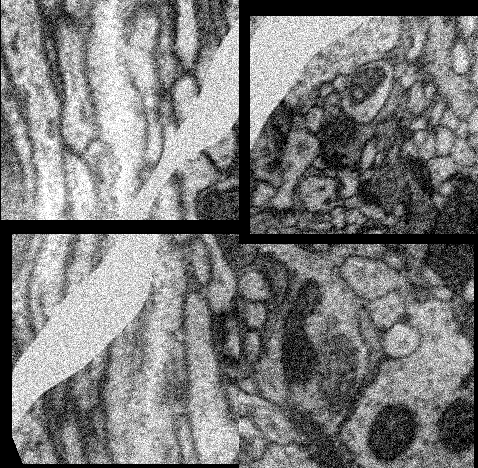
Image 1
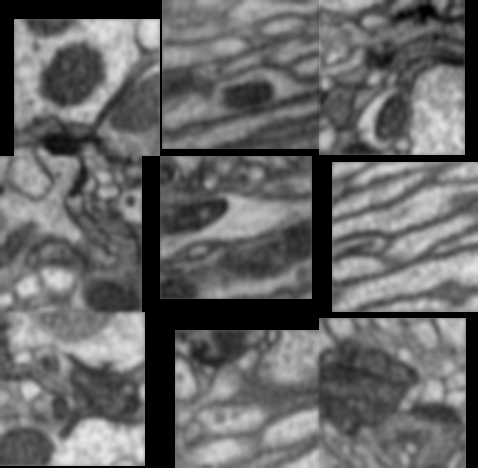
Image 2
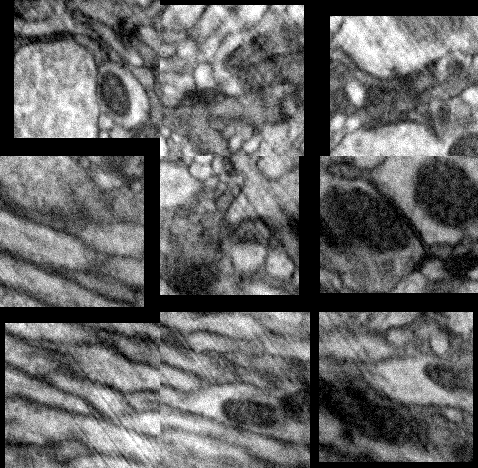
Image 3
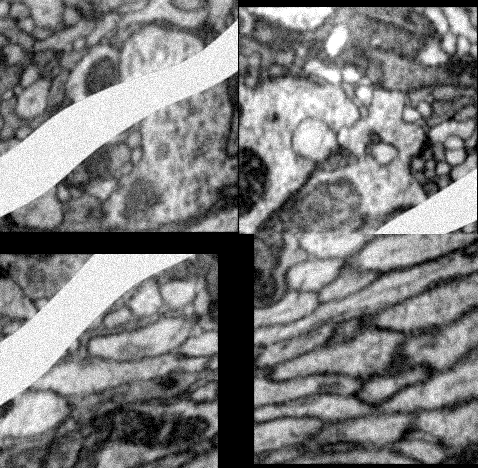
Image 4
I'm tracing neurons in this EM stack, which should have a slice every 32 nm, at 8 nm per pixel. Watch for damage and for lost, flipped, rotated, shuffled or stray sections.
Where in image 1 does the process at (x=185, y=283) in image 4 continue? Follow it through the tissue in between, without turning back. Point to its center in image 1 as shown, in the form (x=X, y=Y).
(x=252, y=285)

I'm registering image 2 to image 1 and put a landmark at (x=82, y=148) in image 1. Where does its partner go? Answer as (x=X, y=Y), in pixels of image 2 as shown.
(x=381, y=253)

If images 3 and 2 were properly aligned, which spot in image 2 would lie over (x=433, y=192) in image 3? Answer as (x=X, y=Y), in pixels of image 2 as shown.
(x=87, y=73)

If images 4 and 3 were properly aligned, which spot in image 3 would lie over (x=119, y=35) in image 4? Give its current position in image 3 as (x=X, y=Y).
(x=97, y=48)

